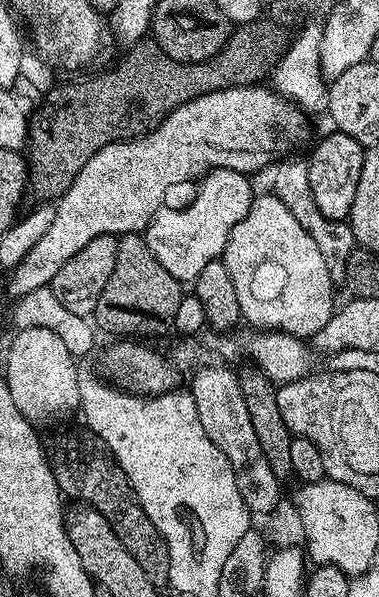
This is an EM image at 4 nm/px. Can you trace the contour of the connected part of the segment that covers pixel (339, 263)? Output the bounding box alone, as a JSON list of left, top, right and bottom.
[259,159,358,285]

